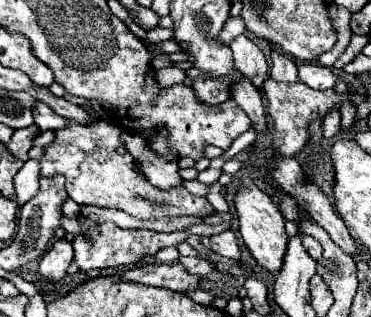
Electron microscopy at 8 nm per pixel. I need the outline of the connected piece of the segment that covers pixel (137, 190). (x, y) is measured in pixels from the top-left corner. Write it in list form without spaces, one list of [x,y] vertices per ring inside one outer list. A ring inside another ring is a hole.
[[[100,118],[100,122],[92,124],[90,128],[78,128],[78,124],[70,124],[70,128],[56,130],[54,142],[46,146],[46,152],[40,158],[40,174],[66,176],[66,192],[80,206],[90,204],[100,208],[116,208],[138,220],[178,216],[206,218],[216,214],[216,210],[206,198],[190,194],[184,186],[176,186],[170,190],[154,188],[146,180],[146,176],[136,168],[134,158],[128,152],[122,152],[122,144],[118,144],[120,132],[122,126],[118,126],[110,118]]]

